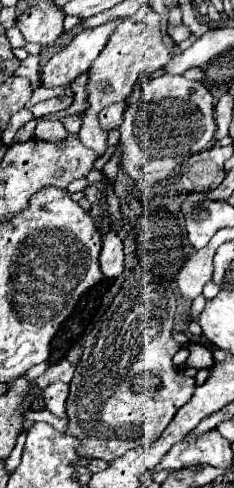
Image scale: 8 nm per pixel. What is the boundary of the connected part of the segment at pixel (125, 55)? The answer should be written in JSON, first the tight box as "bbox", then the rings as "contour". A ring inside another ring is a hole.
{"bbox":[79,16,173,156],"contour":[[[135,16],[125,18],[115,28],[115,32],[111,34],[107,46],[101,50],[99,58],[93,62],[93,66],[89,70],[89,86],[87,86],[89,108],[83,112],[83,124],[81,124],[81,130],[79,130],[79,140],[83,142],[83,146],[95,150],[101,156],[107,154],[107,138],[109,138],[109,134],[107,134],[107,130],[103,130],[99,126],[99,116],[97,116],[99,110],[103,110],[105,106],[115,104],[115,102],[125,102],[131,96],[139,74],[141,72],[145,72],[145,74],[157,72],[161,66],[165,66],[165,62],[173,54],[163,44],[159,26],[155,26],[153,30],[147,30],[143,26],[147,26],[147,24],[137,22]]]}

